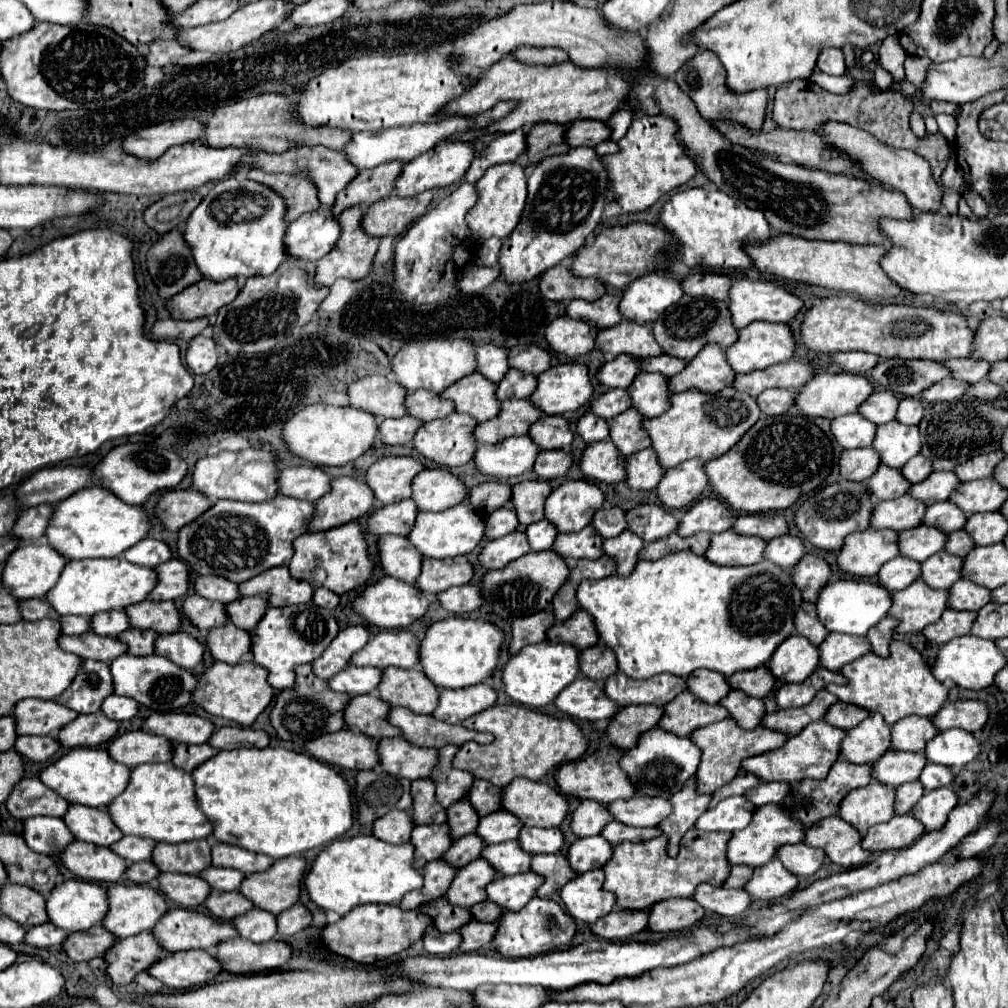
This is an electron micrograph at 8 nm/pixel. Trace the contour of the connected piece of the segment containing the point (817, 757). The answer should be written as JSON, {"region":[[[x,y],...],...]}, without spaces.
{"region":[[[819,720],[813,722],[809,726],[805,726],[799,734],[789,736],[785,746],[773,750],[773,752],[765,752],[761,756],[751,756],[745,758],[741,762],[741,768],[747,770],[749,774],[755,774],[761,782],[787,782],[787,784],[795,784],[799,780],[805,778],[825,778],[829,768],[833,766],[833,762],[837,762],[839,756],[839,744],[841,738],[845,736],[843,730],[837,730],[835,726],[829,726],[827,722]]]}

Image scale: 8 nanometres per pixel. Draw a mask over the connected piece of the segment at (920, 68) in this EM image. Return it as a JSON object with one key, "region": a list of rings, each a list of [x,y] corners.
{"region":[[[907,56],[905,60],[905,80],[913,82],[919,86],[925,80],[925,70],[931,64],[929,58],[919,58],[919,56]]]}

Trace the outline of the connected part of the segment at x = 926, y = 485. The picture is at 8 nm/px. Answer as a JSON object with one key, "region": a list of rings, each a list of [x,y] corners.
{"region":[[[933,472],[923,482],[913,484],[907,494],[929,506],[933,502],[947,500],[957,484],[959,484],[959,480],[957,480],[957,476],[953,472]]]}

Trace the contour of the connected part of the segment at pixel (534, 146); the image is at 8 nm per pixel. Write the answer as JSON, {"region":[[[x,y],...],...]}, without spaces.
{"region":[[[557,122],[535,124],[527,134],[529,160],[537,164],[539,158],[545,158],[549,154],[561,154],[569,150],[565,134],[567,134],[567,124],[557,124]]]}

